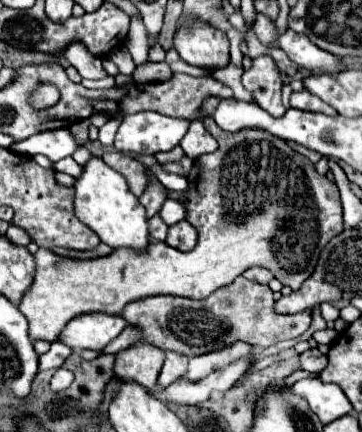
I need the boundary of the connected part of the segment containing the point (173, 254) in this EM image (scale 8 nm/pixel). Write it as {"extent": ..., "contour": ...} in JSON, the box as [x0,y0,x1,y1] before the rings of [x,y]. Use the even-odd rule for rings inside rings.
{"extent":[17,117,343,355],"contour":[[[211,117],[205,119],[207,131],[219,141],[219,147],[211,155],[203,155],[195,159],[195,165],[189,173],[189,191],[175,193],[169,191],[169,197],[181,199],[187,205],[187,221],[197,229],[199,241],[193,251],[183,253],[167,243],[151,243],[143,253],[131,249],[115,249],[107,257],[97,259],[71,259],[55,255],[51,249],[41,247],[35,253],[37,271],[31,289],[23,295],[23,301],[17,305],[19,311],[29,321],[29,335],[35,341],[36,353],[41,355],[49,349],[49,341],[55,341],[61,329],[71,321],[71,317],[79,317],[89,311],[121,315],[125,305],[131,301],[139,301],[153,295],[177,295],[189,299],[205,299],[215,289],[233,283],[243,271],[251,267],[269,269],[275,279],[283,285],[297,291],[307,277],[315,271],[319,253],[331,237],[343,231],[343,207],[339,201],[337,185],[327,177],[319,175],[315,165],[305,159],[301,153],[293,151],[283,139],[273,137],[261,129],[243,129],[237,133],[227,133],[215,125]],[[299,213],[299,225],[287,225],[291,215]]]}

